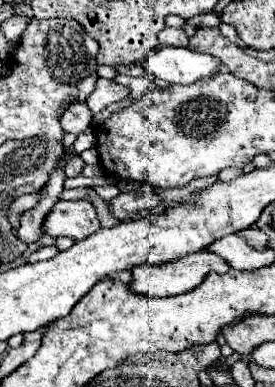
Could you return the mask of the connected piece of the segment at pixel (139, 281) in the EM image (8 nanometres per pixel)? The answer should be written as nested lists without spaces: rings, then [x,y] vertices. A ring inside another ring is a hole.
[[[196,252],[184,258],[178,258],[174,262],[168,264],[160,264],[160,266],[136,266],[132,270],[132,284],[130,290],[134,294],[144,294],[144,296],[176,296],[176,294],[184,294],[188,290],[194,290],[194,286],[200,286],[200,282],[210,274],[224,274],[230,266],[224,262],[224,258],[210,254],[210,252]]]

